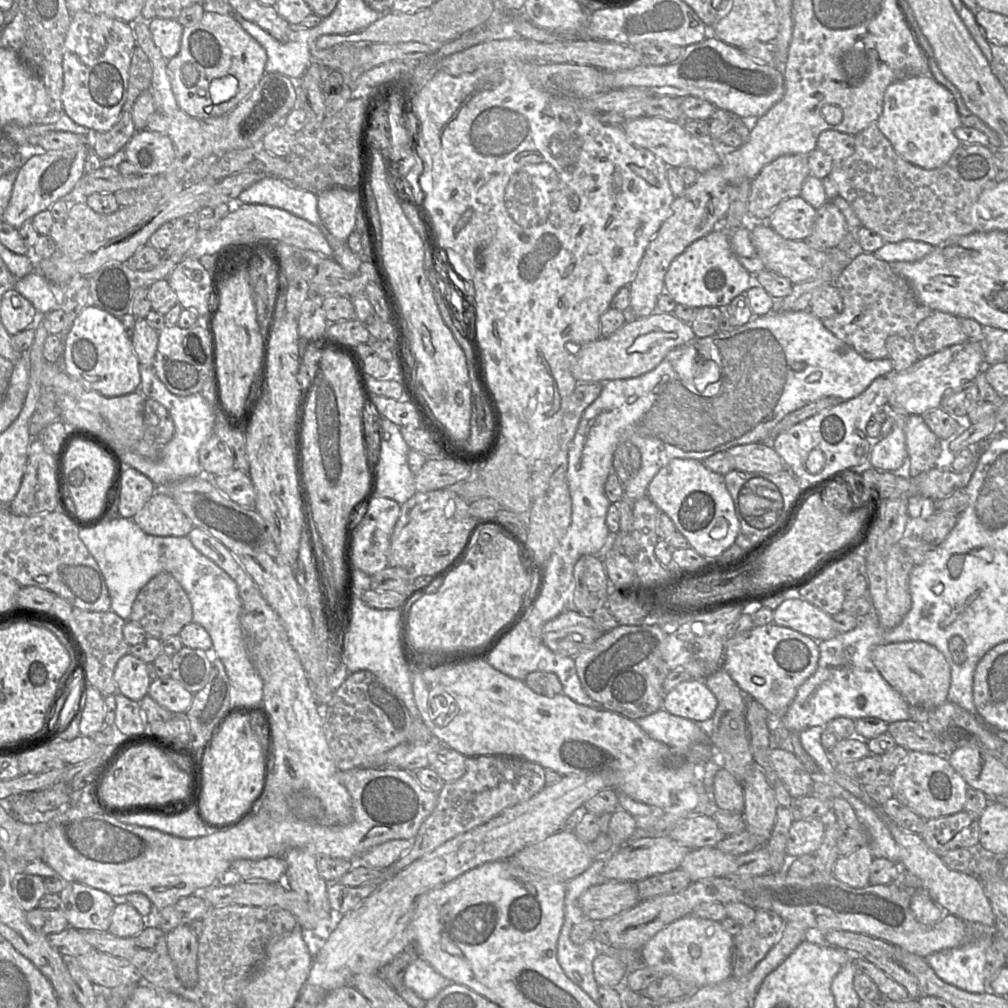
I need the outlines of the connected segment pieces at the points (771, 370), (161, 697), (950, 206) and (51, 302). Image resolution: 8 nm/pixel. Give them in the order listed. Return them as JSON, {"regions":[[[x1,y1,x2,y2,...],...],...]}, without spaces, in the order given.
{"regions":[[[776,308,764,315,764,316,754,316,752,320,748,323,736,327,728,332,718,331,716,334,704,338,696,337,696,344,686,343,679,347,671,350,662,362,653,370,634,378,628,379,616,379,609,380,603,383,603,387,600,395,597,399,590,404,584,411,580,423,578,425,576,434,569,445,568,451,568,469,566,472,566,482,568,484,571,500,572,500,572,515,571,523,567,529,566,534,561,539,559,544,553,550,550,558,544,564,544,586,541,592,541,595,534,605,534,607,529,611,529,613,524,617,520,624,506,637,496,649,491,653,491,655,486,660,494,669,500,671,501,673,521,681,524,681,527,675,531,672,547,672,554,673,559,678,563,691,562,693,569,697,571,700,577,704,590,707,595,710,606,710,602,706,591,699,587,693,583,690,580,679,577,675,576,665,573,657,564,657,559,654,551,651,542,641,542,628,550,620,559,616,565,610,575,610,572,607,572,597,575,589,575,580,574,580,574,566,578,559,583,555,596,555,599,554,604,548,607,538,610,534,607,524,606,516,608,508,611,504,609,499,605,494,605,483,609,474,613,471,613,456,617,445,620,442,630,442,635,445,641,453,641,466,637,471,634,471,634,475,627,482,623,483,624,495,625,497,633,504,636,500,647,496,647,489,658,473,658,471,666,466,672,459,695,459,703,461,709,456,712,456,718,452,727,451,729,448,751,444,756,442,766,442,768,439,769,431,780,422,786,415,789,413,798,410,808,403,817,401,825,397,837,397,843,401,852,399,860,395,865,391,869,385,878,377,884,376,894,371,893,363,889,358,877,359,877,360,866,360,860,356,853,348,848,346,842,340,837,338,833,333,826,329,823,325,822,320,817,318,809,310,797,311,797,312,782,312,776,311]],[[171,677,151,681,148,695,173,714,185,714,191,706,193,695]],[[873,122,855,135,854,153,841,161,834,161,830,176,837,184,838,195,850,204,862,226,875,231,885,242,914,240,938,246,949,237,975,231,971,208,982,191,998,181,993,151,991,147,979,143,961,142,946,164,924,169,904,160,880,131,877,122]],[[37,271,16,280,14,289,34,306,36,313,45,315,61,306,63,287,53,285]]]}

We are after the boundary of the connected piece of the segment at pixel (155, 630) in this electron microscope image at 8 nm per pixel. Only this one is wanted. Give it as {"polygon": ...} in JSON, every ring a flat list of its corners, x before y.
{"polygon":[[161,572,138,593,129,621,142,627,147,636,164,640,170,636,178,635,185,625,192,622,192,616,192,605,186,592,170,573]]}

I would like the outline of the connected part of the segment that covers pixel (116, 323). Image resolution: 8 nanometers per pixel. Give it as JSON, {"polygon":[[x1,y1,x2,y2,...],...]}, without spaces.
{"polygon":[[88,304,78,314,63,341,61,367,86,389,106,397,122,396,139,390,140,362,133,351,131,338,119,318]]}

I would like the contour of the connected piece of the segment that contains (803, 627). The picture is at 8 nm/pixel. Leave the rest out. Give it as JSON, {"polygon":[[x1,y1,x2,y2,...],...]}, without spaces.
{"polygon":[[801,597,783,601,773,615,775,624,791,628,816,641,828,640,838,634,832,616]]}

